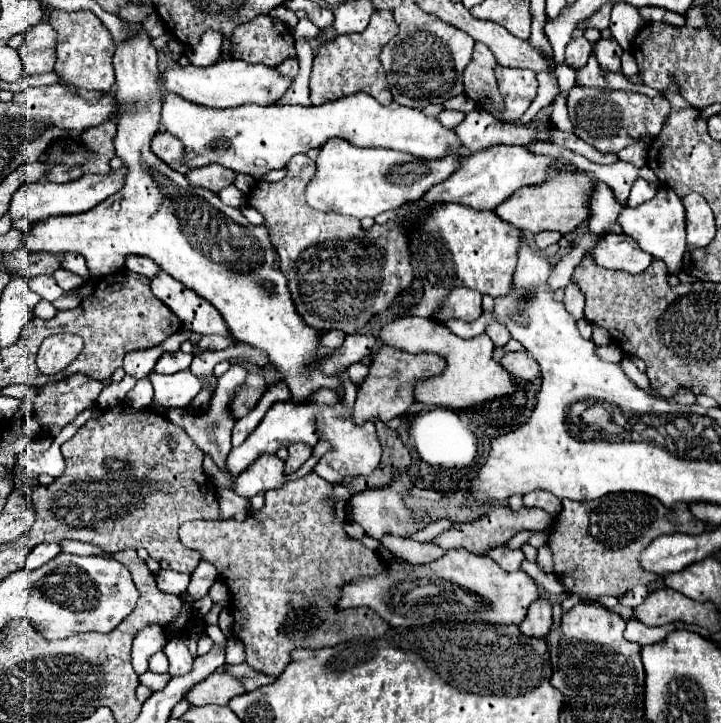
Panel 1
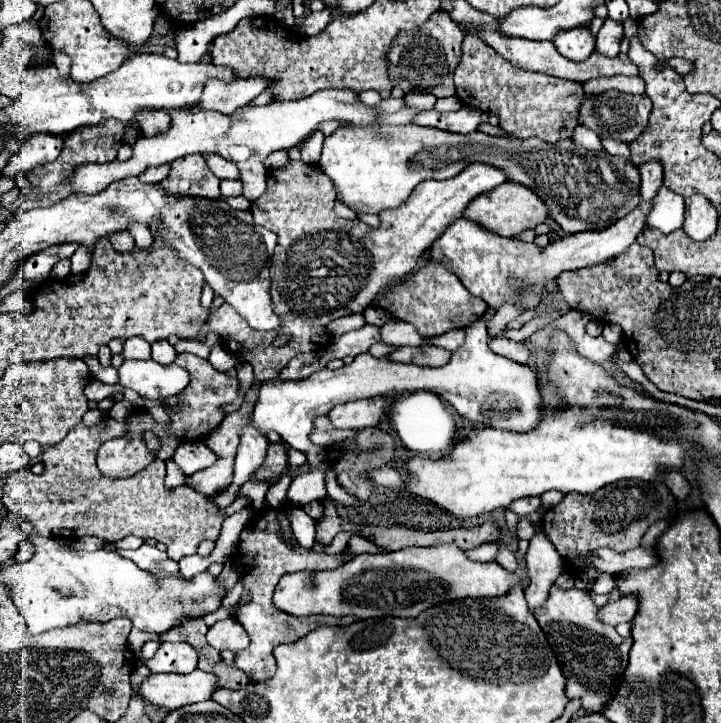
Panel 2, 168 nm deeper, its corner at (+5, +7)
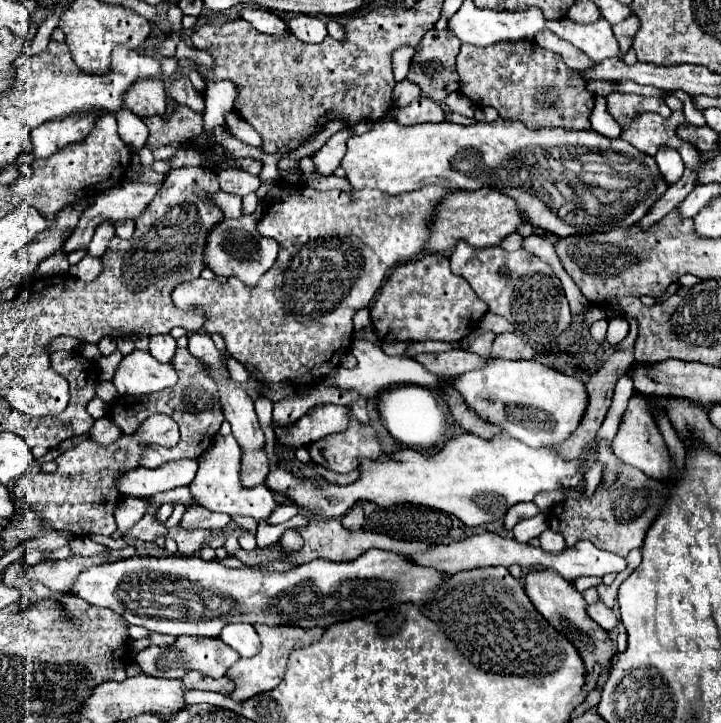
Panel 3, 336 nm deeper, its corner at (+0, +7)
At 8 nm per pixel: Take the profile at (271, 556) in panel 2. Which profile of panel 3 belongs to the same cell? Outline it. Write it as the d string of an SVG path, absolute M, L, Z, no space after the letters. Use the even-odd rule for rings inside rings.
M255 626L259 636L261 636L261 652L253 658L241 658L239 662L235 662L229 670L227 676L235 682L235 690L231 692L231 698L235 702L245 702L255 694L273 690L273 686L277 686L287 670L287 656L297 650L297 648L305 648L313 642L317 642L323 634L323 628L315 628L315 630L303 630L303 628L293 628L293 626L277 626L277 628L269 628L269 626Z

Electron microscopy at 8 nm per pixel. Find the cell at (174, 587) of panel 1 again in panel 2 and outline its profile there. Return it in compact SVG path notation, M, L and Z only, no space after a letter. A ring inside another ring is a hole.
M142 544L138 550L120 550L120 556L134 560L138 564L138 568L146 570L146 572L166 572L166 574L176 574L178 572L178 562L172 562L172 558L166 556L166 552L156 550L154 546Z

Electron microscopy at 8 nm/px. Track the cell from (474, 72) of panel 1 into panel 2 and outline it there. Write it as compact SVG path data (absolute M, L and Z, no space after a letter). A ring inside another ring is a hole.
M466 34L462 42L462 60L454 72L454 84L464 106L496 114L500 118L500 128L516 138L524 140L536 136L548 144L570 138L574 126L578 124L576 116L584 96L580 82L516 68L494 48L470 34Z

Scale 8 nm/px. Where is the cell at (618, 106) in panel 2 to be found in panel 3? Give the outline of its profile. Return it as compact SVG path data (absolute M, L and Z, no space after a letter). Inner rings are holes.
M611 92L607 96L607 108L611 116L621 124L629 124L635 114L641 112L657 112L663 118L671 116L669 106L665 104L663 98L649 98L649 96L639 96L639 94L621 94L621 92Z

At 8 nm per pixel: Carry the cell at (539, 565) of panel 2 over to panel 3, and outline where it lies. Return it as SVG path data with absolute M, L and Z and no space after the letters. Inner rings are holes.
M547 528L547 530L539 536L539 540L541 540L541 548L547 550L547 552L561 552L561 550L567 546L565 540L563 540L563 536L561 536L559 532L553 532L551 528Z

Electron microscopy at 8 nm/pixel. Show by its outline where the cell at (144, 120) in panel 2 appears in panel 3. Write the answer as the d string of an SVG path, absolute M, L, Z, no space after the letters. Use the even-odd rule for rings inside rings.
M153 78L137 80L137 84L131 84L131 88L125 90L123 102L133 114L137 114L141 118L153 116L153 114L161 116L167 112L165 84L161 80L153 80Z

